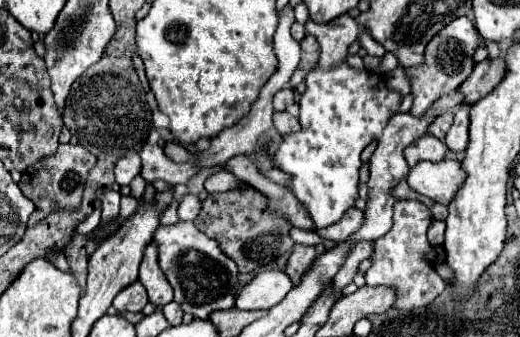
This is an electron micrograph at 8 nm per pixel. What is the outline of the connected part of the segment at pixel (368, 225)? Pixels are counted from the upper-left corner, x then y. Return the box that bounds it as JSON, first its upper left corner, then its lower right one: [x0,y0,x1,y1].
[349,90,463,242]

